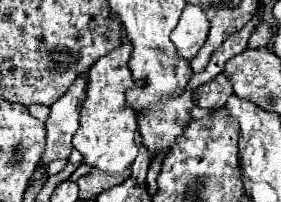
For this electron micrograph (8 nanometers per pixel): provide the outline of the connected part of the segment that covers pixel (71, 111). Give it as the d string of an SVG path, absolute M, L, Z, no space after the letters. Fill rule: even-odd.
M86 75L74 81L74 85L50 107L50 115L46 119L46 147L40 157L38 167L46 167L56 159L68 159L72 151L72 137L76 133L82 95L86 95Z

